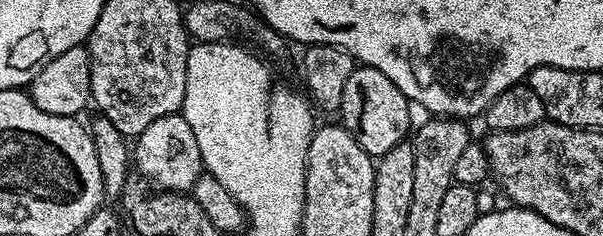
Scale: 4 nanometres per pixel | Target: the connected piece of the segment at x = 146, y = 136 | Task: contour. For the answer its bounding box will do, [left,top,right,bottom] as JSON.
[132,113,204,193]

